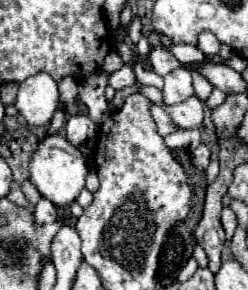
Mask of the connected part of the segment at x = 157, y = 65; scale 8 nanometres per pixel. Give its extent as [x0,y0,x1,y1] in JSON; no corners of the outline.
[150,47,192,75]

